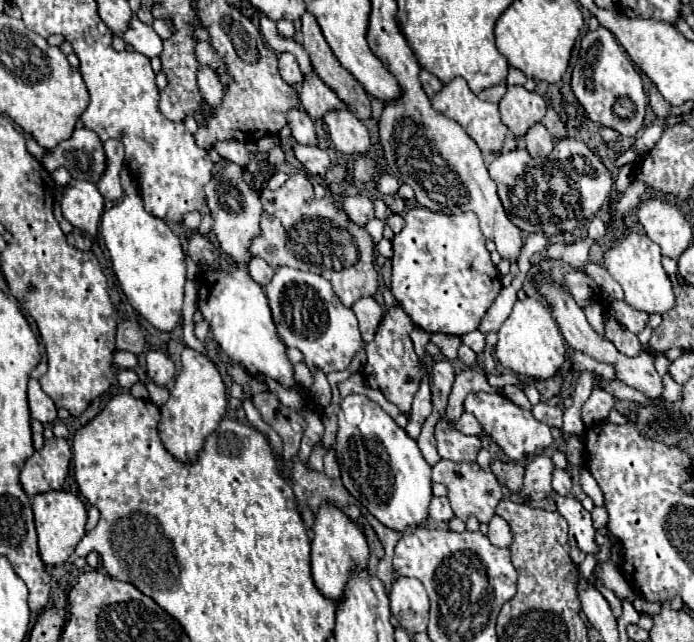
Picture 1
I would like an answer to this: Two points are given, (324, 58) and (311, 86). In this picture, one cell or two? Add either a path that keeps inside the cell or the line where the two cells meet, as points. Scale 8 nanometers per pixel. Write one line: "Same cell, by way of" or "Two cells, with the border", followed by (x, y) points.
Two cells, with the border (312, 71), (315, 71), (317, 76), (329, 88), (335, 91), (335, 94), (347, 104), (348, 109)

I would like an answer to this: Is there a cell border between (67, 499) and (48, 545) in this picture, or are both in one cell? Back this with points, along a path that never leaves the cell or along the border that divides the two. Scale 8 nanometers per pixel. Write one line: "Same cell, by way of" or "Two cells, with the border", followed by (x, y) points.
Same cell, by way of (46, 543)

